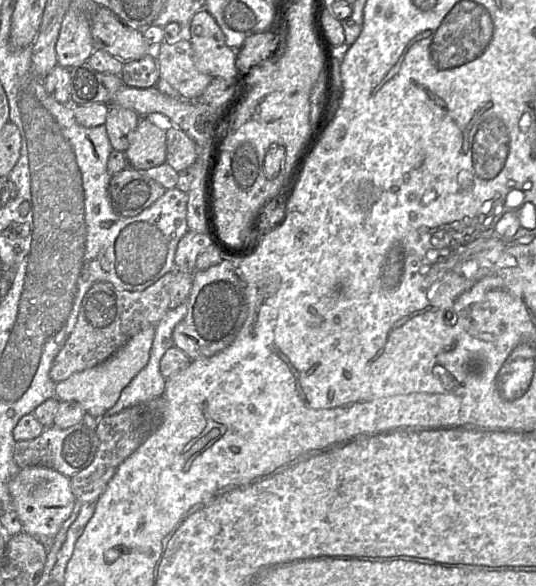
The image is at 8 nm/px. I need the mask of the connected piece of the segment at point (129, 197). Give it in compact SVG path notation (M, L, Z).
M127 166L111 176L108 196L114 212L122 217L134 217L151 206L166 189L145 175L144 170Z

